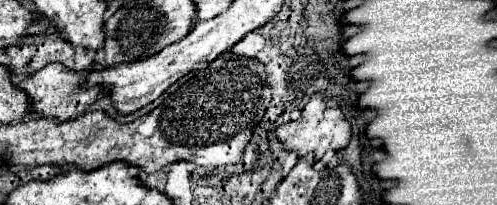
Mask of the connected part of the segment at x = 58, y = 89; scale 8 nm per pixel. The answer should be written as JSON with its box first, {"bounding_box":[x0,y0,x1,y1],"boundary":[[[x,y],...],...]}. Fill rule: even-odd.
{"bounding_box":[18,64,102,122],"boundary":[[[48,64],[48,68],[42,68],[40,72],[28,76],[26,80],[22,80],[18,86],[26,92],[28,100],[30,100],[30,110],[38,116],[44,118],[52,118],[56,122],[64,122],[64,120],[74,120],[80,114],[86,112],[86,108],[98,100],[98,96],[102,96],[102,88],[94,86],[94,88],[82,88],[84,78],[88,76],[88,72],[72,72],[62,64]]]}

